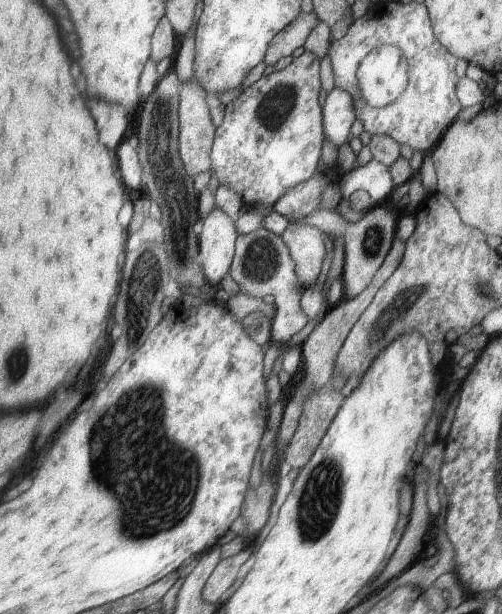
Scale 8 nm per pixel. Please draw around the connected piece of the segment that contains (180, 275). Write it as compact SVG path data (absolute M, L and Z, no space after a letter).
M171 67L159 81L158 87L143 102L143 110L139 119L140 137L136 138L137 148L143 167L143 189L151 195L153 200L161 204L163 217L165 220L166 241L164 245L171 257L171 279L177 281L182 286L206 285L206 276L203 272L202 262L200 261L199 236L195 235L194 225L200 221L198 213L199 193L194 189L194 177L185 168L180 150L179 137L181 134L181 119L179 118L179 107L181 102L181 82L178 73Z

